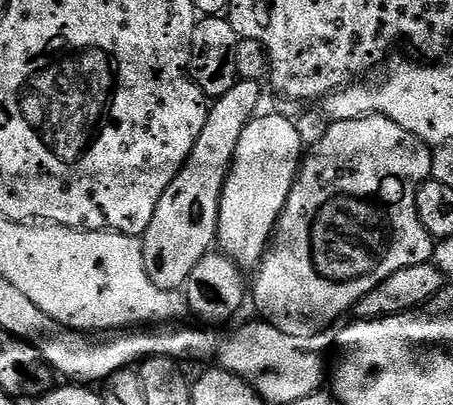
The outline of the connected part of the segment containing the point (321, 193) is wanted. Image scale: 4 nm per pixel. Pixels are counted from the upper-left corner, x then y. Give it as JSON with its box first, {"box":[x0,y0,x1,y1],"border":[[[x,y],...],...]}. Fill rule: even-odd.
{"box":[252,113,435,335],"border":[[[372,113],[369,117],[352,119],[351,121],[336,121],[327,124],[326,134],[320,139],[320,143],[309,146],[308,152],[303,156],[302,164],[298,166],[298,176],[294,179],[294,186],[286,200],[284,211],[278,220],[278,226],[270,236],[270,243],[266,247],[266,253],[262,256],[262,262],[256,266],[256,272],[252,277],[252,305],[259,309],[261,320],[269,325],[276,326],[280,331],[288,335],[316,335],[325,333],[331,327],[333,321],[341,322],[345,313],[349,314],[357,301],[364,299],[368,291],[372,291],[388,275],[396,275],[396,271],[404,271],[404,267],[416,267],[416,263],[430,261],[434,255],[435,238],[430,236],[424,223],[420,223],[420,215],[416,211],[416,191],[424,182],[431,180],[434,168],[432,167],[432,155],[430,149],[412,131],[404,131],[400,123],[392,123],[392,119],[382,117],[379,113]]]}

